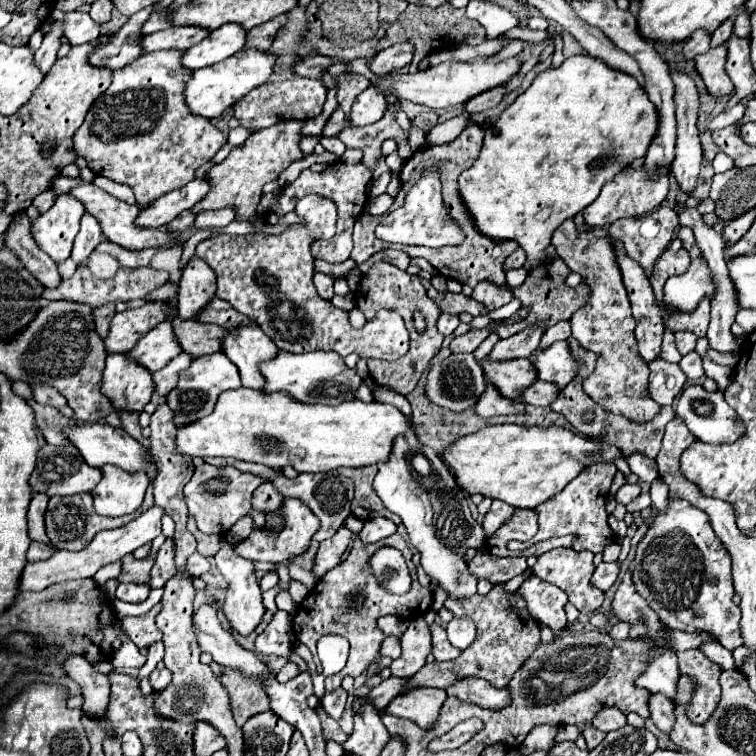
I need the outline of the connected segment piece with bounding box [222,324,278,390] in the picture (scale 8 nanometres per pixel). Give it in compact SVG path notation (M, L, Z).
M240 324L230 328L222 338L222 352L236 364L244 388L262 388L264 380L260 378L258 364L266 358L278 354L272 340L256 324Z

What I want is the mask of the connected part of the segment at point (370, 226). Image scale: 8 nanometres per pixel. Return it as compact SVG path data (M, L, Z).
M360 216L354 224L354 250L352 250L352 260L356 264L368 260L372 254L392 248L392 244L382 242L374 236L374 228L380 224L382 216Z

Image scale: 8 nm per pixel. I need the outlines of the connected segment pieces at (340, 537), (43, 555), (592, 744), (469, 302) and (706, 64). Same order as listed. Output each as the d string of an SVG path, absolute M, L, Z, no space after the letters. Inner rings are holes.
M342 526L342 528L338 528L338 532L332 538L320 542L316 566L314 566L316 578L322 578L328 570L332 570L336 564L340 564L340 558L348 548L350 538L352 538L352 532L346 526Z
M32 542L28 548L28 562L36 560L46 560L54 554L54 550L48 550L48 546L40 546L40 542Z
M586 726L586 730L584 730L584 738L586 738L586 744L588 744L588 750L592 750L592 748L596 748L602 740L604 740L604 732L600 732L600 730L596 730L596 728L592 728L592 726Z
M428 288L428 298L434 300L434 304L448 314L462 314L468 312L472 316L484 314L484 306L480 306L474 298L466 298L464 294L438 294L434 288Z
M726 46L712 48L706 54L694 58L694 68L700 74L700 78L704 80L708 94L712 94L716 98L728 96L734 90L734 84L728 78L724 64L726 64Z

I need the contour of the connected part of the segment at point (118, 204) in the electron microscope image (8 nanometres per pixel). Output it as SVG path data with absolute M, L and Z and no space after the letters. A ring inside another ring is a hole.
M82 182L82 184L78 184L76 188L70 190L70 196L74 196L76 200L80 200L84 204L86 212L92 214L98 220L98 224L102 228L102 234L104 234L104 238L108 242L114 242L114 244L118 244L118 246L122 246L126 250L160 248L160 246L168 244L168 240L170 240L170 232L166 232L164 228L160 228L160 230L136 230L136 226L132 226L132 218L136 218L136 210L138 210L136 204L126 204L126 202L110 196L108 192L100 190L94 184Z

